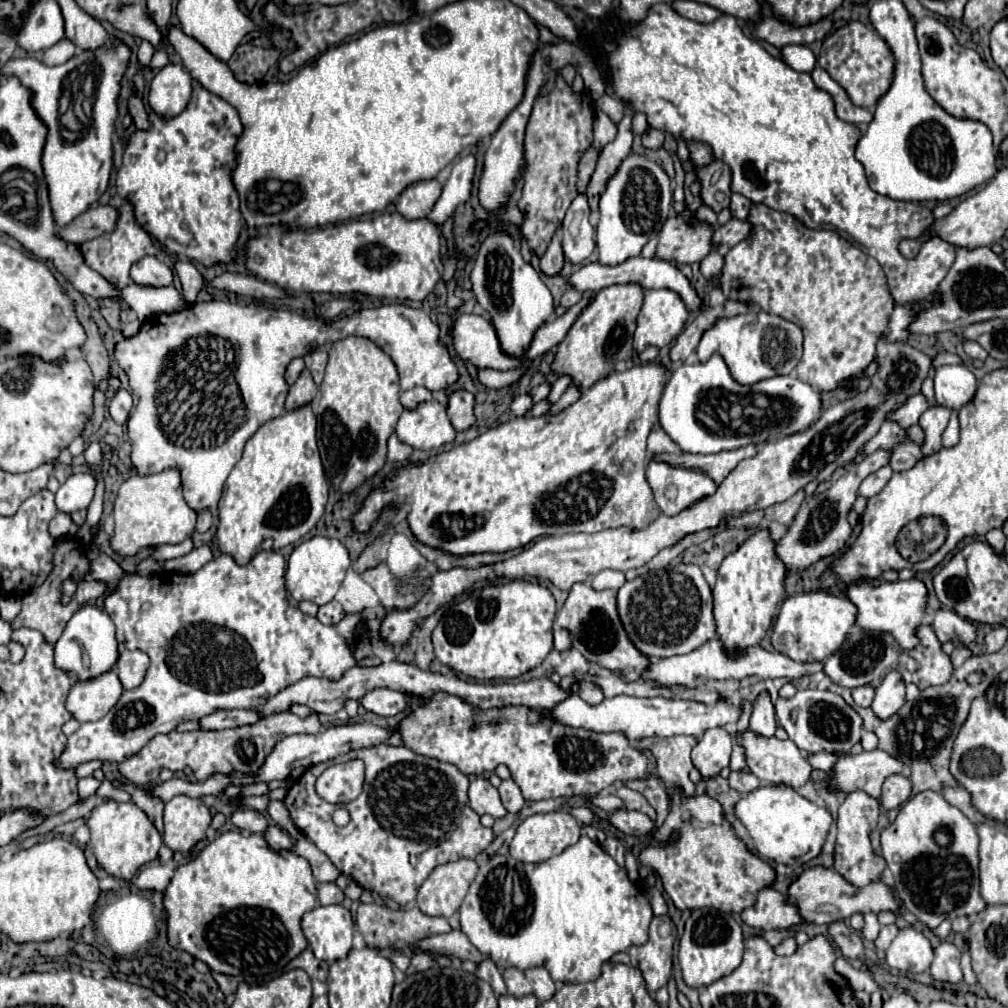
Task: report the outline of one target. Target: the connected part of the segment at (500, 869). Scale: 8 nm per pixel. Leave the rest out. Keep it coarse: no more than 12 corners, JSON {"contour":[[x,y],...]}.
{"contour":[[588,835],[494,855],[460,907],[498,967],[586,983],[652,907]]}

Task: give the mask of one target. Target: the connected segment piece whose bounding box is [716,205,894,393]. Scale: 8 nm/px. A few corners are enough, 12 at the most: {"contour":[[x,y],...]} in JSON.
{"contour":[[752,205],[716,287],[802,329],[800,379],[868,391],[894,299],[838,233]]}

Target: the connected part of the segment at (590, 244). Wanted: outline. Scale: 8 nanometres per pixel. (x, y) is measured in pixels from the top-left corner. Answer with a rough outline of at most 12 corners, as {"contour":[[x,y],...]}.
{"contour":[[586,195],[572,201],[562,225],[562,249],[572,265],[596,247]]}

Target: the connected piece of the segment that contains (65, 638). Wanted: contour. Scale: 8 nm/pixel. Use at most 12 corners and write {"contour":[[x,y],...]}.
{"contour":[[84,603],[54,647],[64,671],[92,679],[118,655],[114,623]]}

